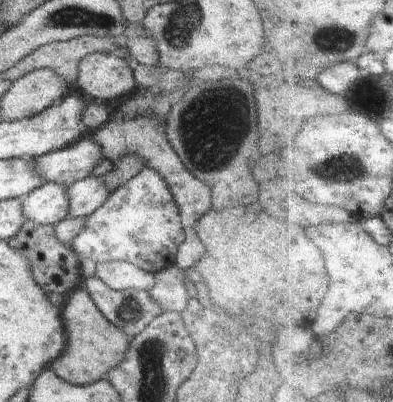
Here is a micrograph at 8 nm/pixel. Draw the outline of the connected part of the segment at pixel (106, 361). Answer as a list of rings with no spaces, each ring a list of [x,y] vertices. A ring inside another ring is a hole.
[[[82,285],[66,294],[60,316],[65,328],[65,349],[51,362],[49,368],[62,380],[76,386],[95,383],[126,358],[130,336],[112,324],[96,308],[88,291]]]

